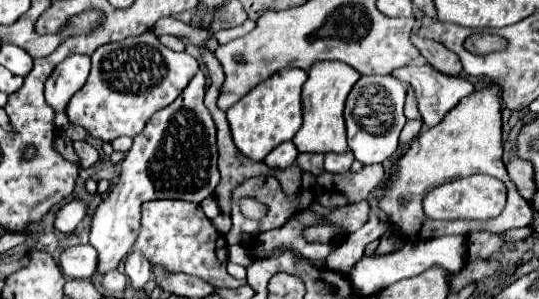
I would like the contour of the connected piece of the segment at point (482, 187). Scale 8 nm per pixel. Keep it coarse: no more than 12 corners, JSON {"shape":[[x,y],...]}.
{"shape":[[471,175],[423,199],[431,219],[489,221],[503,211],[499,179]]}

